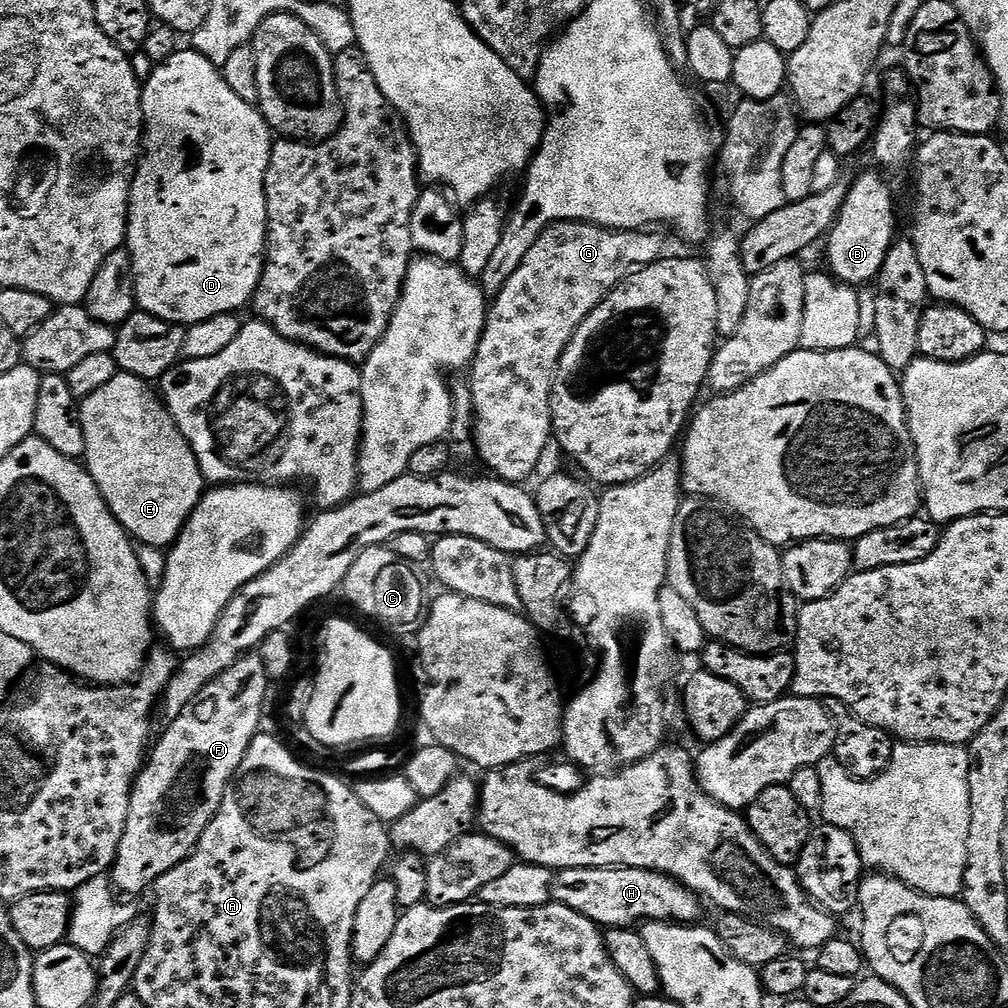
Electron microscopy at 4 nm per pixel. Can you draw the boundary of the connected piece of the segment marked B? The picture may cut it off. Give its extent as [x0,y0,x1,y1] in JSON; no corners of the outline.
[826,172,897,286]

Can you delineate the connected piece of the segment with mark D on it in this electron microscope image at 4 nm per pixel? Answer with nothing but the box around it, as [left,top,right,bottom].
[126,50,274,326]

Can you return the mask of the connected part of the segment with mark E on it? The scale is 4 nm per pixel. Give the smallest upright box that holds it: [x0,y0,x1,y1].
[79,371,206,550]

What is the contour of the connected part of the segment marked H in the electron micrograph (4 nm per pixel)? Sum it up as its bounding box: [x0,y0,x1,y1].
[554,868,705,929]

